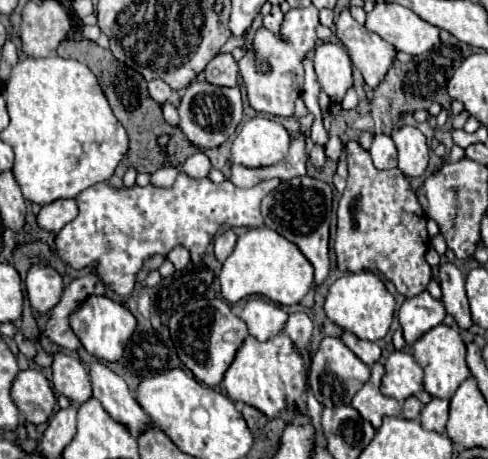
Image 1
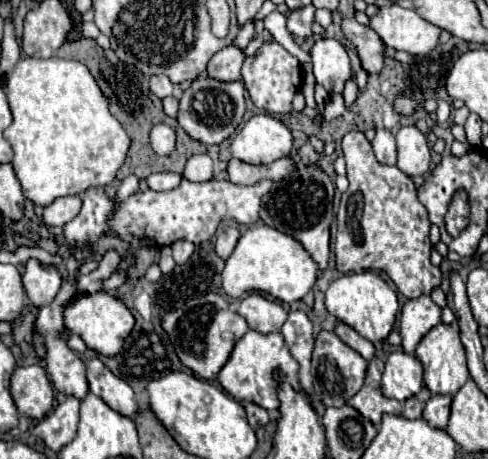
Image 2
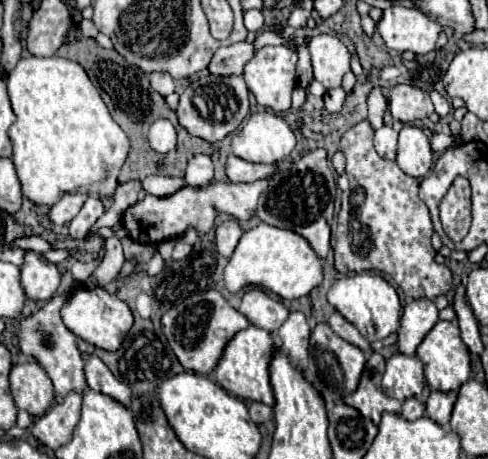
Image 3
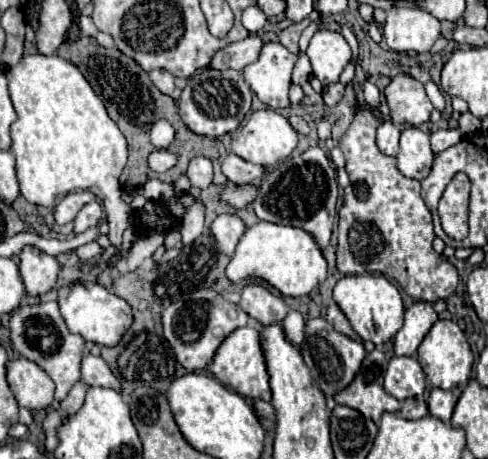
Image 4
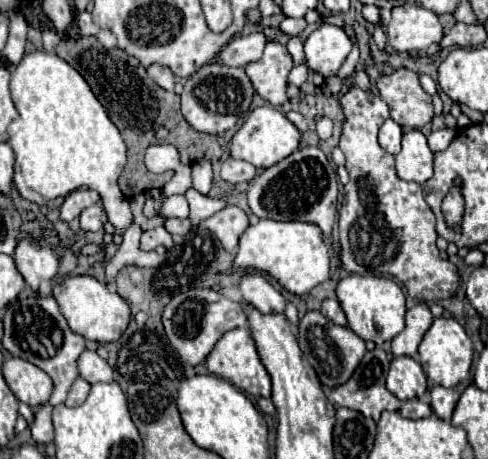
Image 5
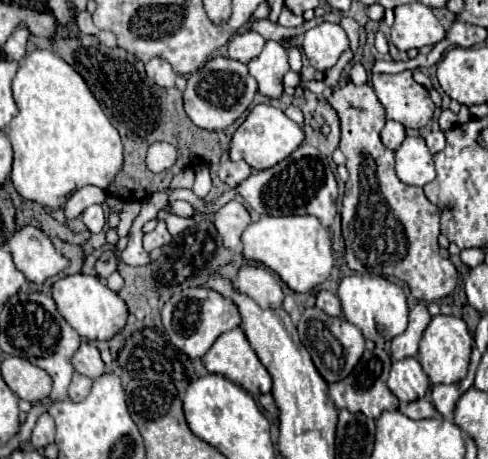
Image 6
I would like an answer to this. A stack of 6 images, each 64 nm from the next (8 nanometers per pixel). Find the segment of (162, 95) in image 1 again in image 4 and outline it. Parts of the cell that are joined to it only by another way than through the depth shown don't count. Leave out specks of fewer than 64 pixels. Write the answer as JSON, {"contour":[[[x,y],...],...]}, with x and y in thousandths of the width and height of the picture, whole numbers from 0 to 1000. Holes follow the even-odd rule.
{"contour":[[[311,153],[307,157],[307,174],[320,183],[320,192],[328,192],[336,205],[352,205],[357,196],[357,166],[344,153]]]}

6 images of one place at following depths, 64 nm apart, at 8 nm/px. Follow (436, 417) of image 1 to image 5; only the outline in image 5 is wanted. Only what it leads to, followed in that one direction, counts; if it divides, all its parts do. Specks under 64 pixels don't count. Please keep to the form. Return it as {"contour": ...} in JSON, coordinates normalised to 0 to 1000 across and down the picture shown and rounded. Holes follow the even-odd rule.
{"contour":[[[955,834],[926,841],[926,845],[910,845],[910,841],[889,841],[885,845],[885,893],[893,906],[902,906],[906,915],[922,915],[926,911],[926,898],[930,898],[930,885],[939,876],[945,858],[959,841]]]}

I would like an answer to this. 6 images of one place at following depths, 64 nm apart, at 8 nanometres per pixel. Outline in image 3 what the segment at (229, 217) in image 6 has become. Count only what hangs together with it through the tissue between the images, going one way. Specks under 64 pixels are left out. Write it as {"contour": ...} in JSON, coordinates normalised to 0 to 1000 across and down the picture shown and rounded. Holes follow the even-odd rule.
{"contour":[[[463,479],[455,488],[443,492],[443,540],[451,558],[471,562],[488,523],[496,514],[496,497],[488,488],[488,479]]]}

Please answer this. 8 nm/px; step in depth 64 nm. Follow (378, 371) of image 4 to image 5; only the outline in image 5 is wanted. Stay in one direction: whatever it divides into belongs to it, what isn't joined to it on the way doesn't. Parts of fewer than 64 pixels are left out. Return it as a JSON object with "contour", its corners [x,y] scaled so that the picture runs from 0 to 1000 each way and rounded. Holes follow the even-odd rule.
{"contour":[[[770,758],[762,767],[750,767],[738,797],[725,806],[721,824],[697,841],[684,841],[672,854],[672,871],[689,885],[709,885],[717,893],[734,893],[746,906],[758,906],[775,919],[783,893],[816,893],[820,889],[820,871],[795,854],[791,845],[791,819],[795,819],[795,802],[799,802],[799,780],[783,758]]]}

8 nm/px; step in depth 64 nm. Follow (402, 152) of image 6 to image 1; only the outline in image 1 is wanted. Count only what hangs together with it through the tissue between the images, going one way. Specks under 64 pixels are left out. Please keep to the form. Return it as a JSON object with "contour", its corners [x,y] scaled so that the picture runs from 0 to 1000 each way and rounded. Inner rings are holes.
{"contour":[[[824,275],[803,292],[816,322],[816,366],[832,383],[865,383],[877,366],[873,296],[848,275]]]}

